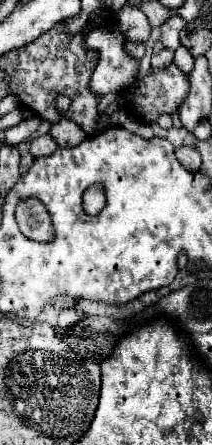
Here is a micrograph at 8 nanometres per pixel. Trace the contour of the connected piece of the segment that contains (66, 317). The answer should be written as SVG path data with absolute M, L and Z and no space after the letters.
M63 309L59 313L59 325L57 325L57 331L65 331L65 327L77 323L85 313L83 311L75 311L75 309Z

